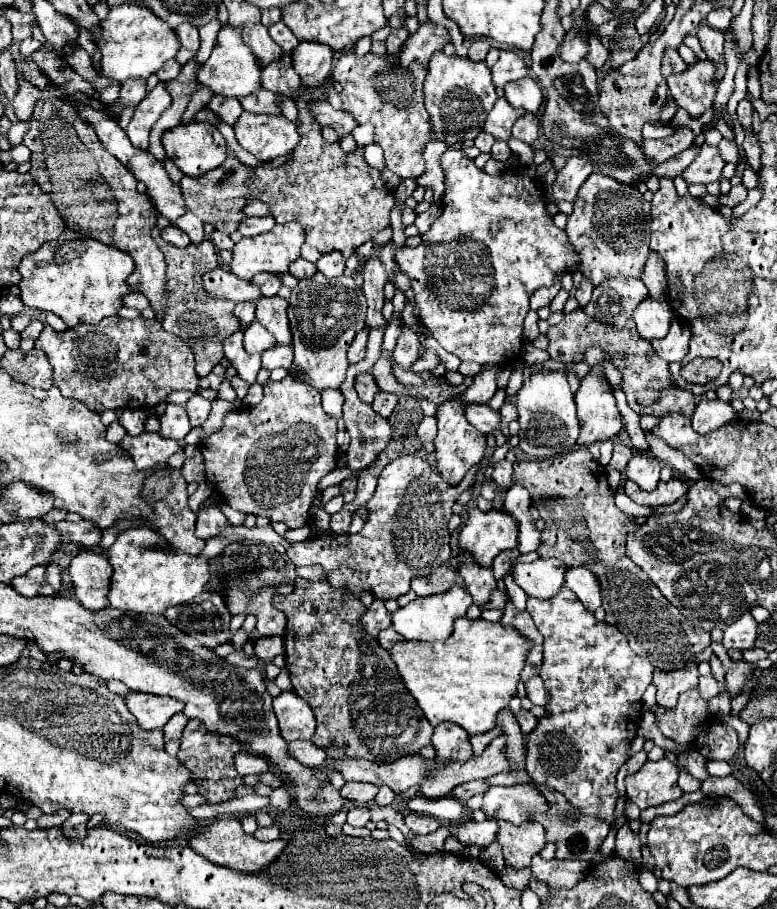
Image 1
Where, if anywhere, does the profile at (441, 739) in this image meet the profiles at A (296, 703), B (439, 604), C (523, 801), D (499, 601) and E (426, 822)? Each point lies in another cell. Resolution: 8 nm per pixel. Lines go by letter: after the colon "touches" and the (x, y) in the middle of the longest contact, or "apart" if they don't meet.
A: apart
B: apart
C: apart
D: apart
E: apart

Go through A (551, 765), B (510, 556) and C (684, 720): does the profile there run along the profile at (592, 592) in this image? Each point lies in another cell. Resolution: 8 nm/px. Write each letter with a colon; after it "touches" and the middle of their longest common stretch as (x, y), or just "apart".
A: touches (578, 599)
B: apart
C: apart

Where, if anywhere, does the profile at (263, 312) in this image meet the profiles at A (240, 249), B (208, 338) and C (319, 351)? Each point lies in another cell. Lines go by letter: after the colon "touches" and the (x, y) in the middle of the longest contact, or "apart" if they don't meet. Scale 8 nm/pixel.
A: apart
B: apart
C: touches (289, 322)

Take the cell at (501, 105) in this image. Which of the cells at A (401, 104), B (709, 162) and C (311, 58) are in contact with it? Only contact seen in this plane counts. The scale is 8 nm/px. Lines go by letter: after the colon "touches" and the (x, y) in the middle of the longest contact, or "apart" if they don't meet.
A: apart
B: apart
C: apart

